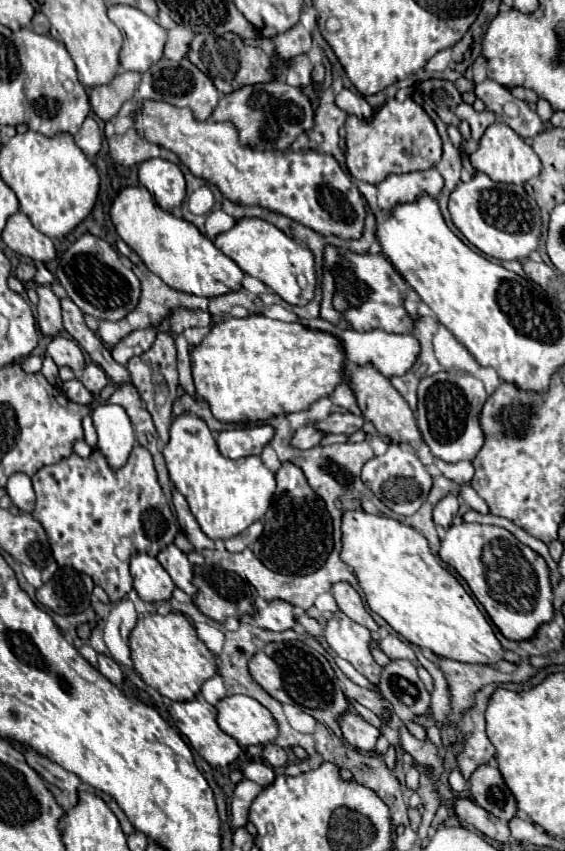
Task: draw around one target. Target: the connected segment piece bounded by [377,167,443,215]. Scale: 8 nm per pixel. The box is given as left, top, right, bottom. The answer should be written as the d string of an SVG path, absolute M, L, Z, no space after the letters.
M435 167L427 171L389 175L385 181L377 183L379 189L377 209L387 215L397 203L413 201L419 193L431 193L433 197L437 197L441 187L443 187L443 177L437 173Z

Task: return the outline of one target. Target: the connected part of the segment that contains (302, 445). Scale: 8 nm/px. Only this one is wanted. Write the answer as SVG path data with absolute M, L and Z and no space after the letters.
M303 427L303 429L299 429L299 431L294 434L290 445L298 449L306 450L319 445L321 439L323 439L325 435L327 435L327 433L321 431L321 429L315 429L315 427Z

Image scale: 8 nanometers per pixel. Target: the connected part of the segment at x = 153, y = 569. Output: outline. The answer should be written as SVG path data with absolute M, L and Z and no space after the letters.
M139 553L131 557L131 575L133 587L143 601L165 601L171 599L175 583L169 573L157 561L157 557Z

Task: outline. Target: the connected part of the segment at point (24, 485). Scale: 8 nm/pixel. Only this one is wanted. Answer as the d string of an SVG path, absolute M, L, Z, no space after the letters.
M25 473L11 475L5 489L7 489L7 495L11 497L11 501L21 511L27 511L27 513L33 511L33 507L35 507L35 491L33 491L33 483L31 483L29 475L25 475Z

